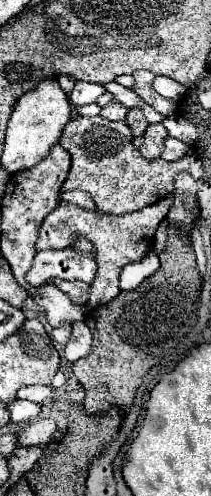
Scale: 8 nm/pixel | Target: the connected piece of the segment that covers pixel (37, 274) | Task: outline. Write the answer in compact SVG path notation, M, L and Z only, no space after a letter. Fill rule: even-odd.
M67 247L59 251L37 251L31 269L27 271L27 283L31 287L39 287L53 277L67 281L93 281L93 273L97 273L97 263L87 253L77 253L77 249Z

